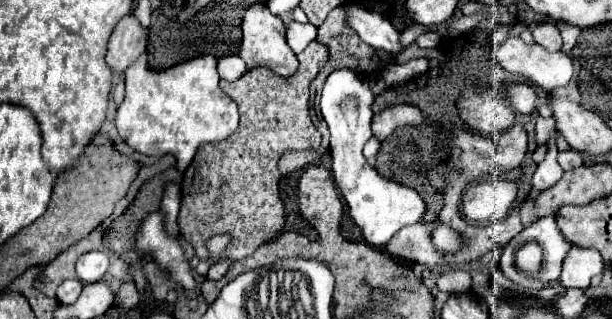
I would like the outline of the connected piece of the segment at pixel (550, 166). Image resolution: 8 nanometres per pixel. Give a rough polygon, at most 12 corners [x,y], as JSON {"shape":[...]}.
{"shape":[[555,140],[537,166],[531,186],[539,192],[555,186],[565,170],[557,164]]}

